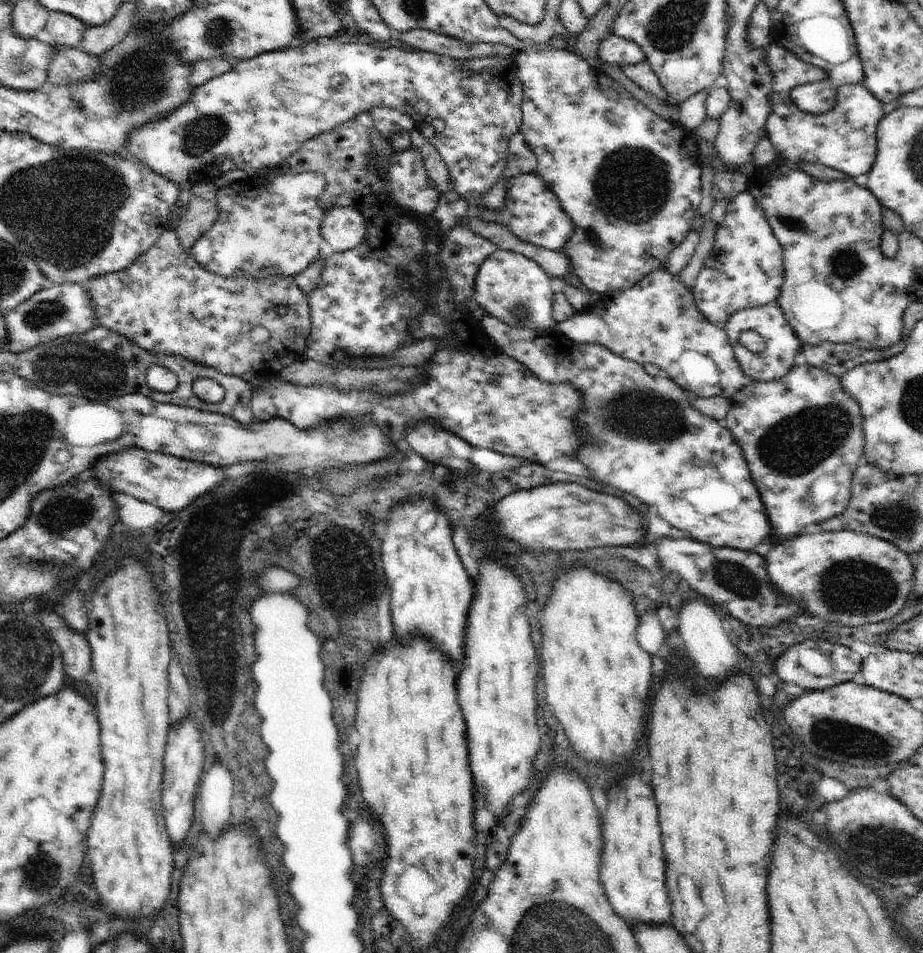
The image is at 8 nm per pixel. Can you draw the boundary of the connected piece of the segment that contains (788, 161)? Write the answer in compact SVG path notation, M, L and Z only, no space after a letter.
M770 43L765 51L765 63L773 75L772 90L769 92L771 113L765 122L765 135L778 153L778 160L784 162L787 168L794 170L800 170L800 168L796 168L796 164L816 163L842 171L850 178L866 175L870 168L872 168L877 155L877 126L887 113L884 105L860 82L839 86L837 88L835 104L826 113L812 114L800 110L790 96L792 89L808 83L819 83L827 77L825 70L807 63L794 51L778 43Z

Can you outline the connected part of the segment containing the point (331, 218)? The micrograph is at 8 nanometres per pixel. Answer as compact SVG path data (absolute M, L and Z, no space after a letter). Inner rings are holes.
M340 206L323 214L320 232L323 240L332 246L335 253L354 248L362 242L367 226L358 209Z

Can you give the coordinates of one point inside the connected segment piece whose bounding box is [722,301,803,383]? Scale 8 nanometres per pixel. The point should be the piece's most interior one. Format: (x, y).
(783, 345)

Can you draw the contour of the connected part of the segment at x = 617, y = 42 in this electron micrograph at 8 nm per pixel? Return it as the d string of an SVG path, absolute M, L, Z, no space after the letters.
M610 33L599 45L598 56L609 65L635 65L645 60L643 50L635 43Z

